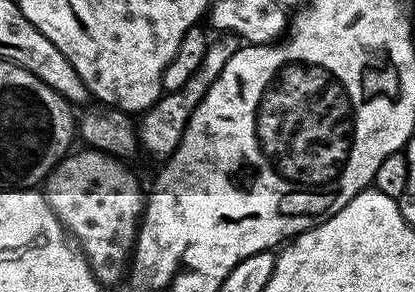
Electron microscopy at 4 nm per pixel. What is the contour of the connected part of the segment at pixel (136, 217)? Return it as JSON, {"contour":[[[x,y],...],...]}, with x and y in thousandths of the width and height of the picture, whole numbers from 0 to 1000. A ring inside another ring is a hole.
{"contour":[[[181,514],[154,534],[113,592],[108,606],[113,702],[133,723],[145,767],[186,825],[212,904],[222,911],[236,911],[236,904],[304,908],[320,873],[325,825],[335,805],[335,760],[349,709],[349,658],[335,647],[323,596],[296,565],[304,558],[294,545],[255,521],[198,517]]]}

